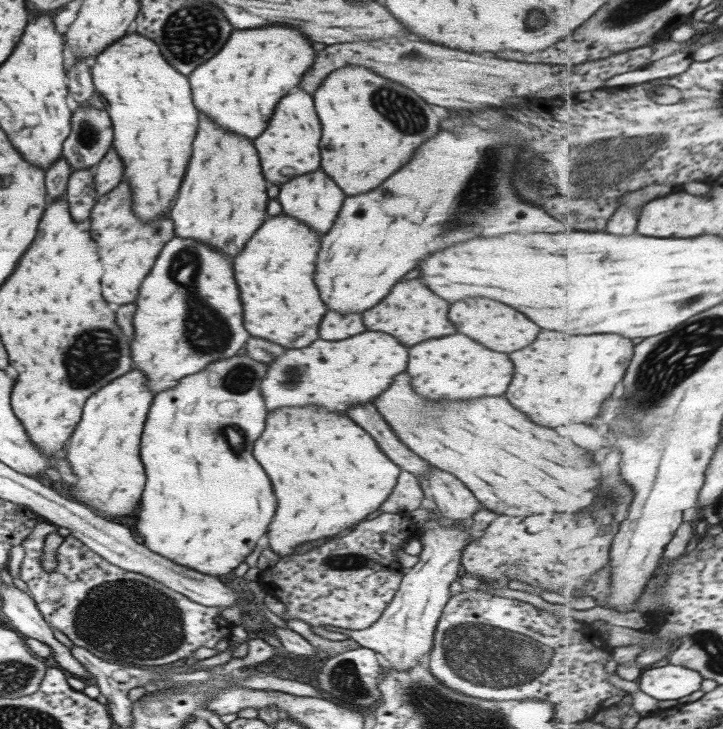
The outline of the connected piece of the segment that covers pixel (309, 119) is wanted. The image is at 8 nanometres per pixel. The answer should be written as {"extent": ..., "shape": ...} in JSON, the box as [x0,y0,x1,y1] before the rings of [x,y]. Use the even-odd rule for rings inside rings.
{"extent":[253,90,321,184],"shape":[[[301,90],[283,96],[281,104],[275,106],[271,120],[267,122],[267,130],[263,130],[263,134],[259,134],[259,138],[253,140],[265,180],[273,184],[283,184],[291,176],[319,168],[319,146],[317,146],[319,138],[321,138],[319,120],[315,116],[311,96]],[[281,168],[293,168],[293,170],[281,170]]]}

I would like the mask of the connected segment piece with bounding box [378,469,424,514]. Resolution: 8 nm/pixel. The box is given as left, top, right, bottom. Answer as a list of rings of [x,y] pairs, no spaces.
[[[400,469],[389,496],[379,505],[382,513],[406,513],[421,506],[424,494],[414,474]]]

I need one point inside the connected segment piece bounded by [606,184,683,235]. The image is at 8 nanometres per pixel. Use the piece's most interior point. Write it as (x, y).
(625, 222)

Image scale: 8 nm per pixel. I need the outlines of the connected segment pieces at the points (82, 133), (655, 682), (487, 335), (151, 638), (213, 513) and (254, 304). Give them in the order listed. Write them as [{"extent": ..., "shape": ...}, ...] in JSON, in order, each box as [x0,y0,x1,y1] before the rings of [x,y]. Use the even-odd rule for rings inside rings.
[{"extent":[62,105,113,173],"shape":[[[77,105],[70,116],[70,131],[66,139],[62,142],[62,157],[72,168],[71,173],[77,170],[93,169],[93,166],[105,156],[112,143],[113,129],[110,118],[106,113],[107,109],[98,110],[91,105]]]},{"extent":[639,663,703,700],"shape":[[[669,663],[661,668],[645,669],[639,678],[640,690],[656,700],[676,700],[702,690],[703,675],[698,670]]]},{"extent":[449,298,539,354],"shape":[[[465,298],[463,302],[453,302],[449,306],[449,322],[457,328],[457,332],[473,338],[485,348],[505,354],[531,344],[539,332],[539,328],[517,310],[503,306],[501,302],[491,302],[487,298]]]},{"extent":[18,521,234,667],"shape":[[[36,521],[30,533],[20,542],[24,556],[18,578],[27,585],[32,602],[49,623],[49,627],[59,630],[74,646],[81,647],[110,664],[142,667],[161,666],[179,659],[189,659],[197,648],[214,648],[219,640],[229,638],[234,625],[219,616],[217,612],[221,612],[221,607],[197,604],[152,578],[109,564],[71,534],[63,537],[55,551],[55,568],[51,572],[46,571],[41,566],[40,558],[45,535],[53,529],[54,525]]]},{"extent":[130,353,275,582],"shape":[[[237,353],[236,355],[210,362],[198,373],[188,374],[179,380],[174,387],[154,394],[149,405],[149,410],[169,410],[169,430],[167,430],[167,440],[163,438],[163,446],[161,446],[161,436],[155,436],[155,452],[153,452],[153,446],[149,446],[149,444],[153,444],[153,436],[151,438],[143,436],[145,440],[140,438],[139,456],[144,468],[145,482],[140,494],[140,511],[130,522],[133,534],[141,536],[143,538],[142,545],[146,546],[152,553],[157,553],[160,557],[165,557],[172,563],[186,566],[187,569],[217,577],[225,582],[232,582],[233,569],[238,564],[241,564],[245,556],[253,550],[255,542],[259,540],[259,536],[263,536],[266,533],[269,521],[273,516],[273,512],[275,512],[275,495],[273,494],[270,480],[265,471],[259,468],[259,463],[251,454],[254,440],[262,433],[266,419],[267,412],[259,387],[267,367],[267,364],[256,361],[245,353]]]},{"extent":[233,212,327,349],"shape":[[[282,212],[267,218],[255,236],[243,246],[243,250],[233,258],[233,276],[239,288],[243,308],[243,328],[251,337],[264,338],[286,349],[300,349],[309,346],[319,338],[317,328],[327,308],[320,299],[319,291],[313,284],[315,261],[320,247],[320,236],[303,222],[296,221]]]}]

